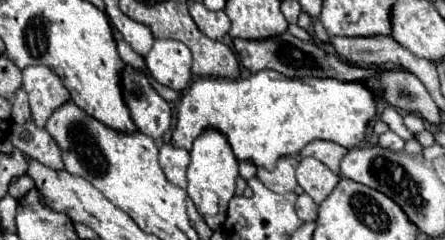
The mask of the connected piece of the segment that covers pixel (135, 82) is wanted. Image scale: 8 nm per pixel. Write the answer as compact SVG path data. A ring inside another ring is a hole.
M131 68L123 72L123 96L139 132L157 140L169 130L173 120L171 108L151 88L151 84L141 72Z

